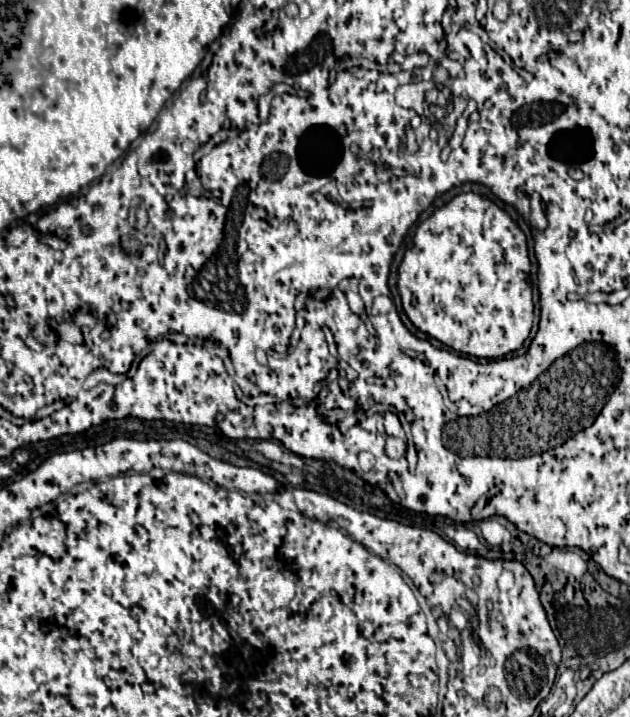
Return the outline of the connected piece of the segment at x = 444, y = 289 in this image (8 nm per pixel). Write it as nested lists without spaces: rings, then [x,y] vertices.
[[[462,192],[454,196],[418,226],[414,244],[406,250],[398,268],[396,284],[410,322],[456,352],[476,358],[504,358],[522,348],[532,330],[534,304],[526,234],[504,208],[482,194]]]

